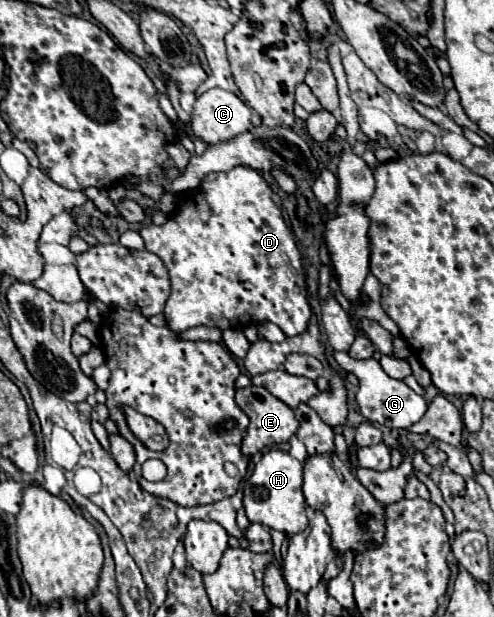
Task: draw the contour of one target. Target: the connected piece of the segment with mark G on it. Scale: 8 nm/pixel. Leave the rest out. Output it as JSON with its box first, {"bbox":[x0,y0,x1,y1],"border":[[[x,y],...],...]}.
{"bbox":[334,353,426,429],"border":[[[334,353],[334,357],[342,369],[346,369],[348,373],[358,377],[360,389],[356,393],[356,401],[358,401],[358,407],[360,407],[360,413],[364,415],[364,419],[378,423],[378,425],[386,425],[390,429],[408,429],[410,425],[420,421],[422,415],[426,413],[424,397],[416,395],[404,381],[390,379],[382,371],[382,367],[376,359],[354,359],[348,353]]]}

